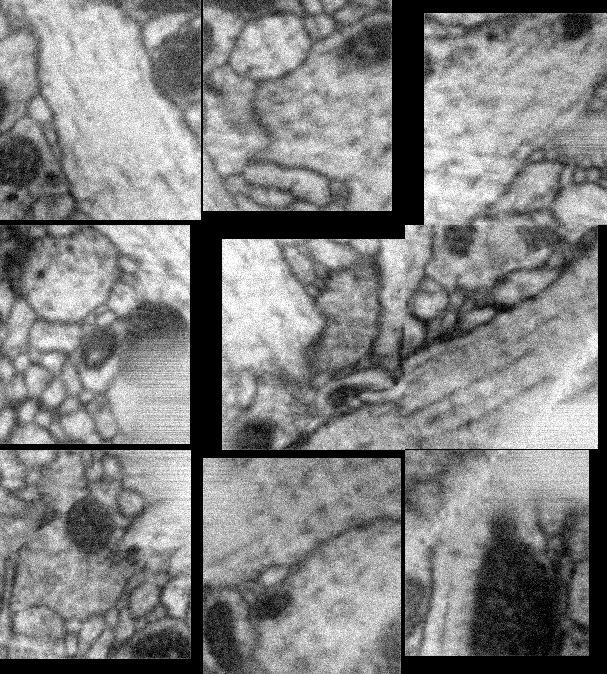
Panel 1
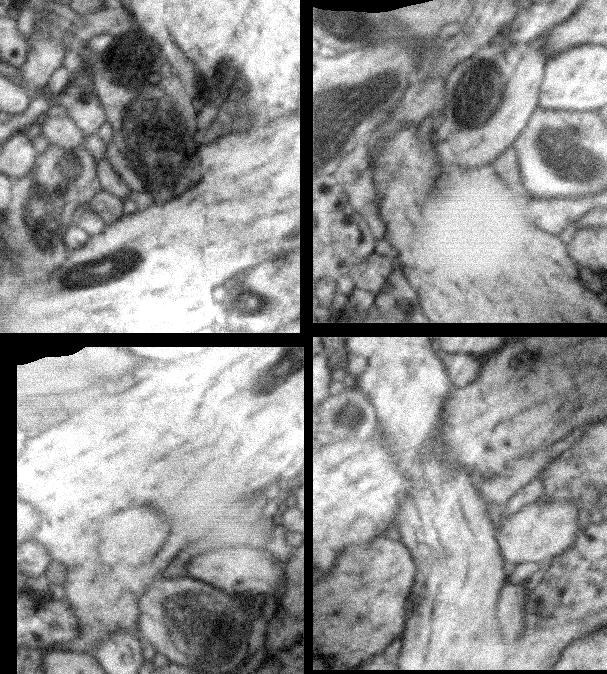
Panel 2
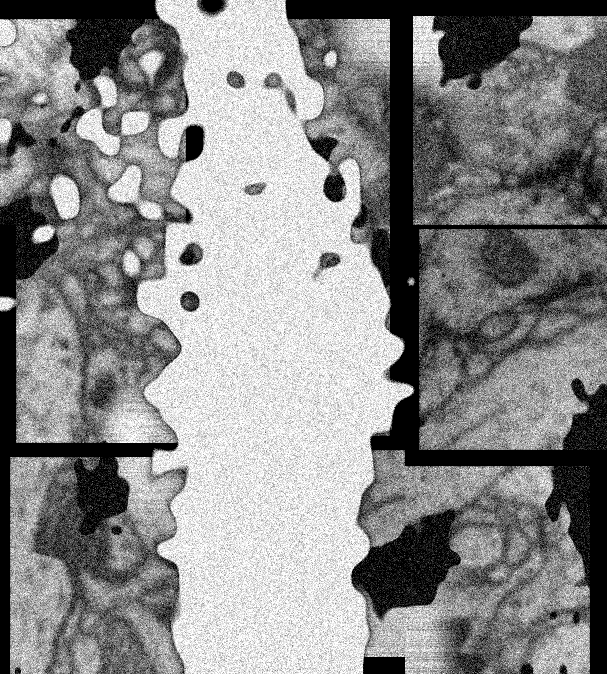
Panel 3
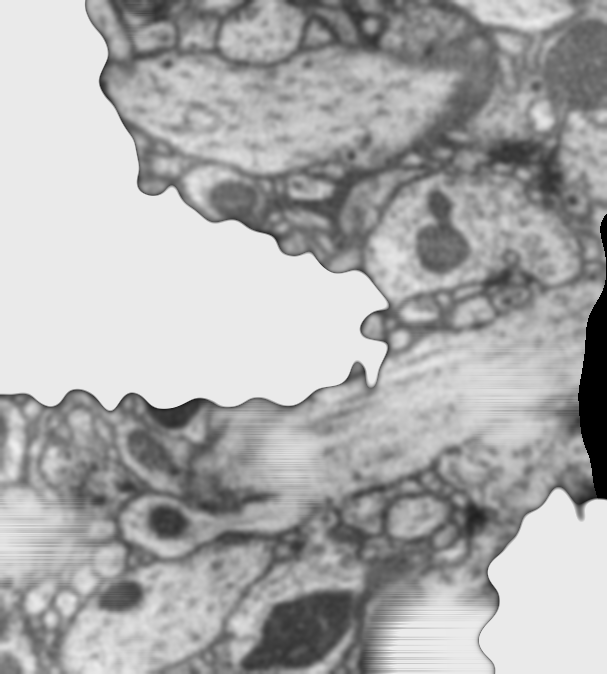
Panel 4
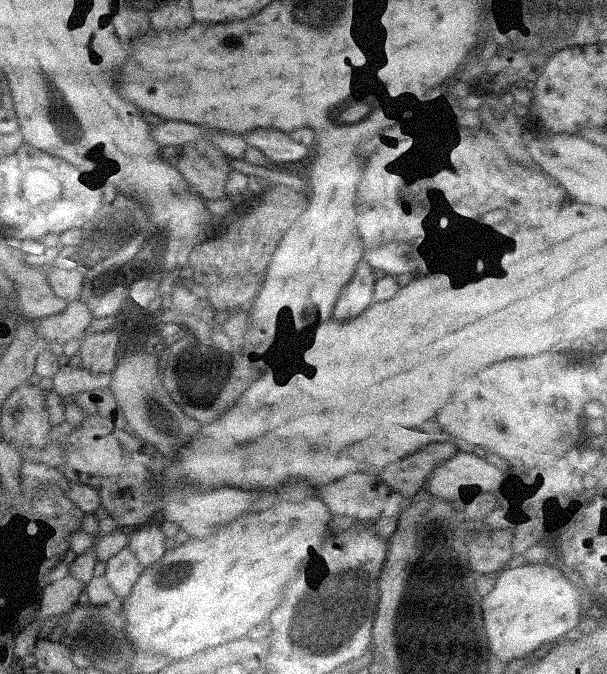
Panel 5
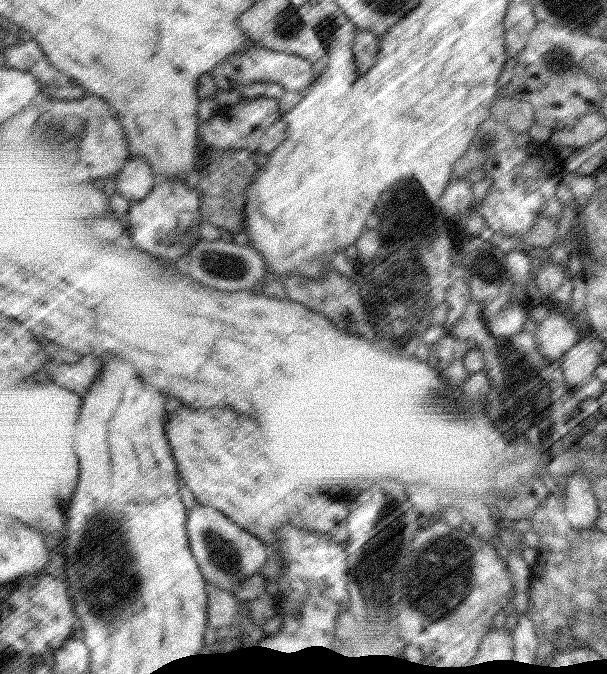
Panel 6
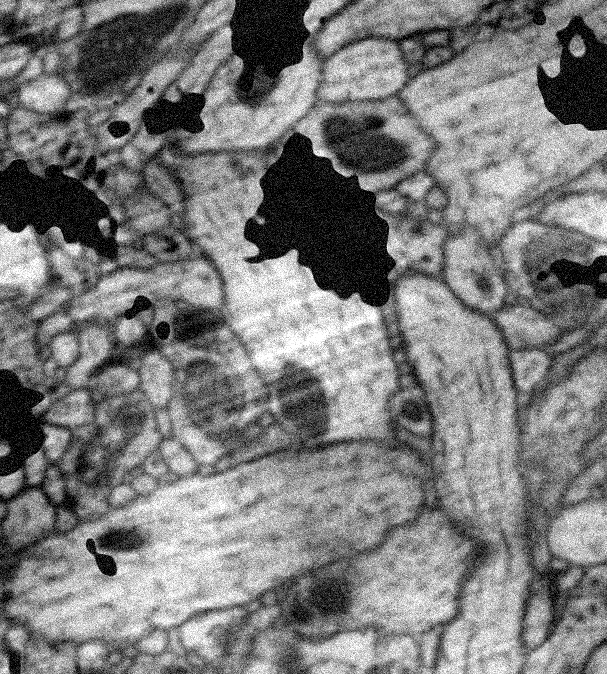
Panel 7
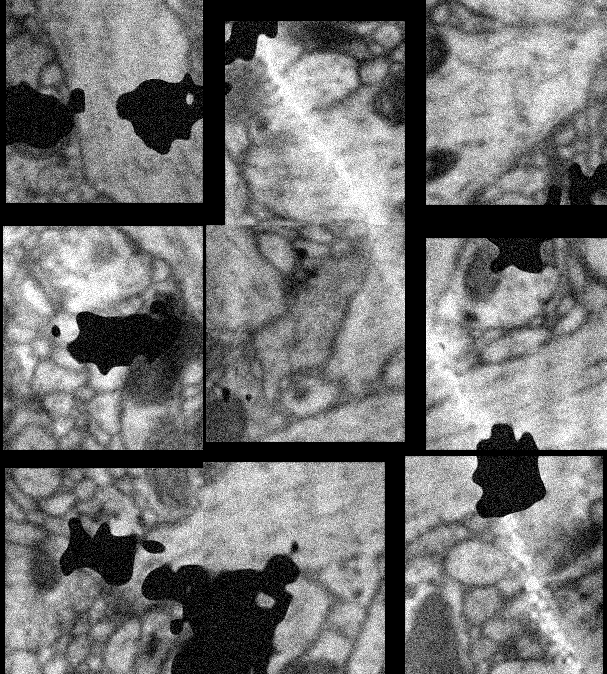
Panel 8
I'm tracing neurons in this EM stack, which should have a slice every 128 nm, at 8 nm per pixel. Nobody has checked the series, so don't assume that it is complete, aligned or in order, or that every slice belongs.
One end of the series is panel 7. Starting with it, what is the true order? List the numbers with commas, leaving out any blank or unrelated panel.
7, 2, 6, 1, 8, 5, 4, 3

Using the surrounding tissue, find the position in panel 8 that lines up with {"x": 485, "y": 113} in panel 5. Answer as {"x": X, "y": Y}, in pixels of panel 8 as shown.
{"x": 564, "y": 177}

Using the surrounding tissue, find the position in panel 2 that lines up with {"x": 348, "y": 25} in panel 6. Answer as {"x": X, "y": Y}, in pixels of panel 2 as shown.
{"x": 521, "y": 131}

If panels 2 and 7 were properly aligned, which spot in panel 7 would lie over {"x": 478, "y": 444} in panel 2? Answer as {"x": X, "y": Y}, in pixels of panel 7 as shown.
{"x": 530, "y": 441}

